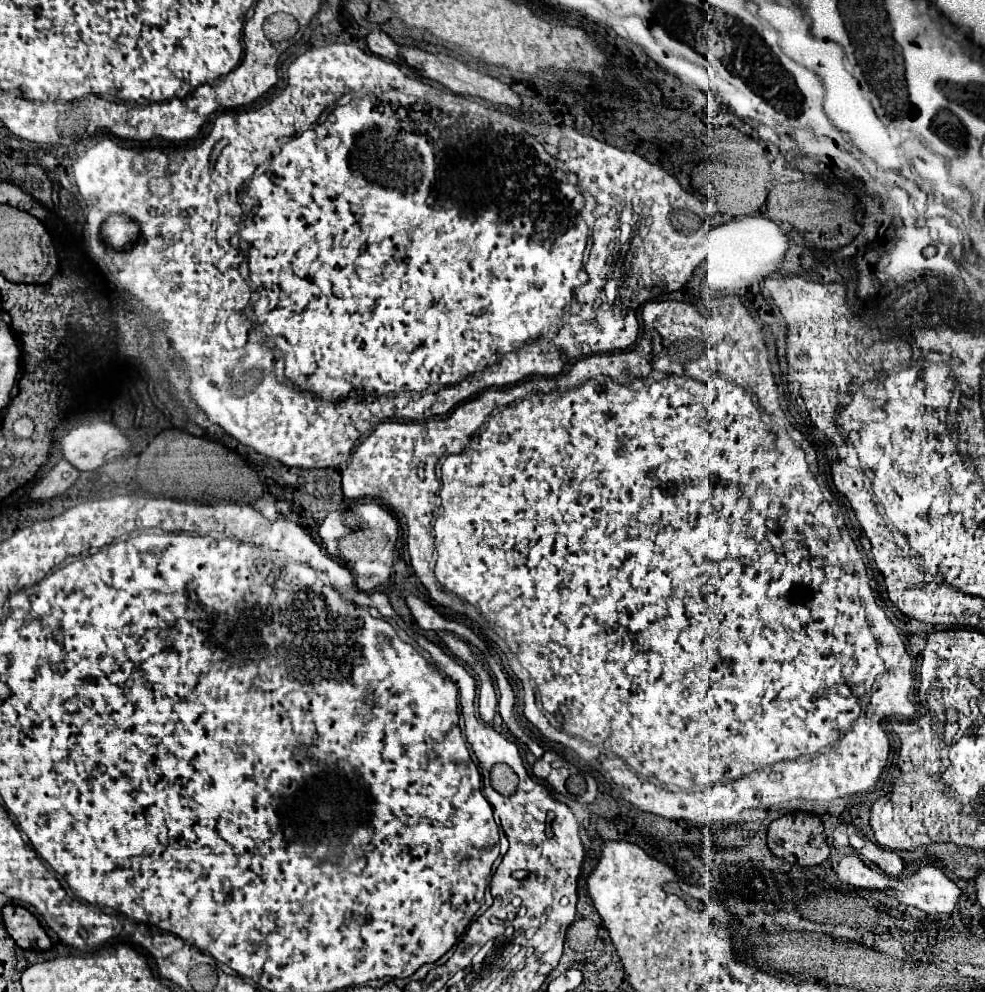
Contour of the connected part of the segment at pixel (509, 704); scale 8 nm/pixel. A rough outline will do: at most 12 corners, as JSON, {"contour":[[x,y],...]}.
{"contour":[[499,682],[498,712],[509,730],[541,758],[535,744],[517,724],[513,714],[515,694],[509,682]]}

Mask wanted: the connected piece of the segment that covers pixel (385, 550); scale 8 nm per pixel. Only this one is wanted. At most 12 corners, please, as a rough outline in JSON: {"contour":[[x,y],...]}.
{"contour":[[377,502],[331,512],[319,536],[363,592],[389,578],[399,524]]}

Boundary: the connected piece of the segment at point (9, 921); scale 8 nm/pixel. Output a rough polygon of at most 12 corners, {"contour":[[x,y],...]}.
{"contour":[[3,906],[9,936],[25,950],[49,950],[51,940],[23,906]]}

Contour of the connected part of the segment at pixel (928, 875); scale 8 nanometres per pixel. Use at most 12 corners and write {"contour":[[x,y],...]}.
{"contour":[[925,864],[897,880],[903,904],[951,912],[961,890]]}

